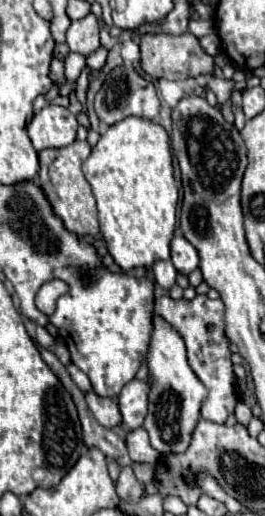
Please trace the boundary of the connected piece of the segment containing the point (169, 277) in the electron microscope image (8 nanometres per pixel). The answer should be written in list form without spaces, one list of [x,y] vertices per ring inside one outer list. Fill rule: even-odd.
[[[155,261],[153,263],[153,275],[155,275],[155,283],[161,285],[163,289],[171,289],[175,285],[175,277],[177,271],[173,269],[171,261]]]

